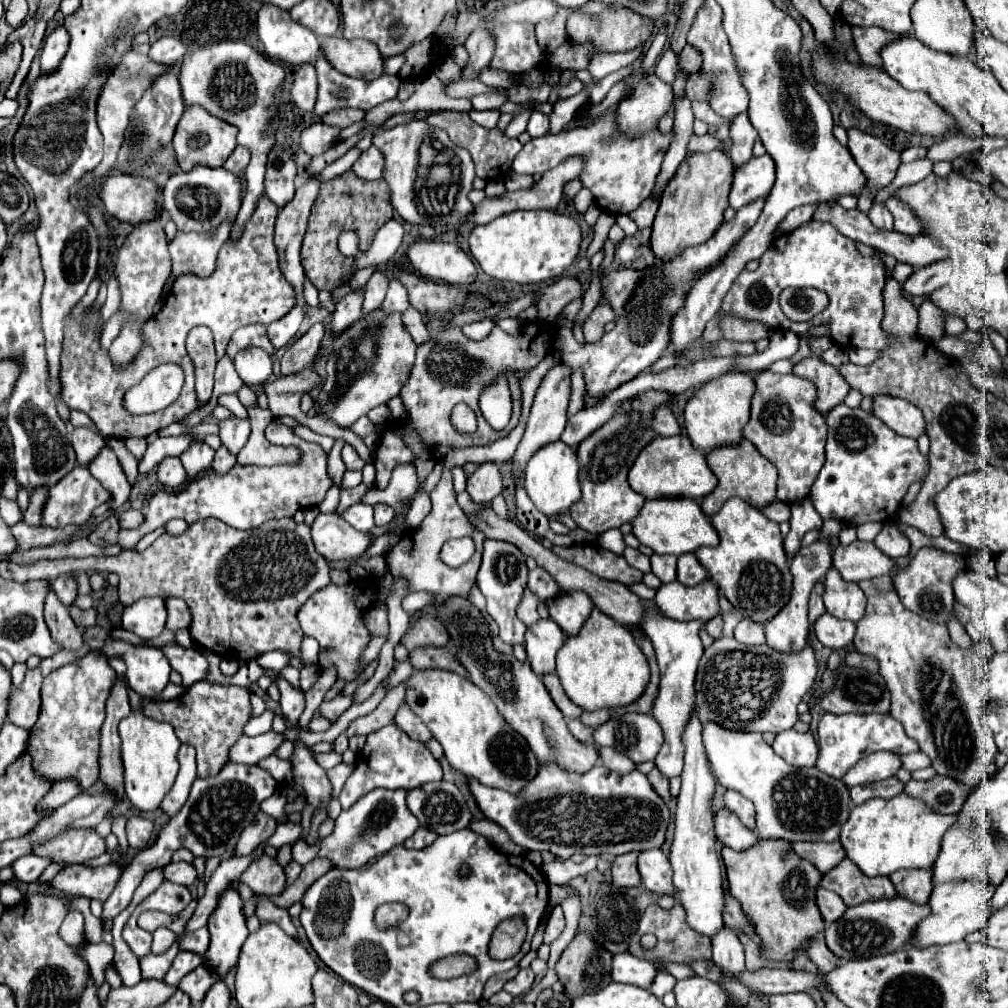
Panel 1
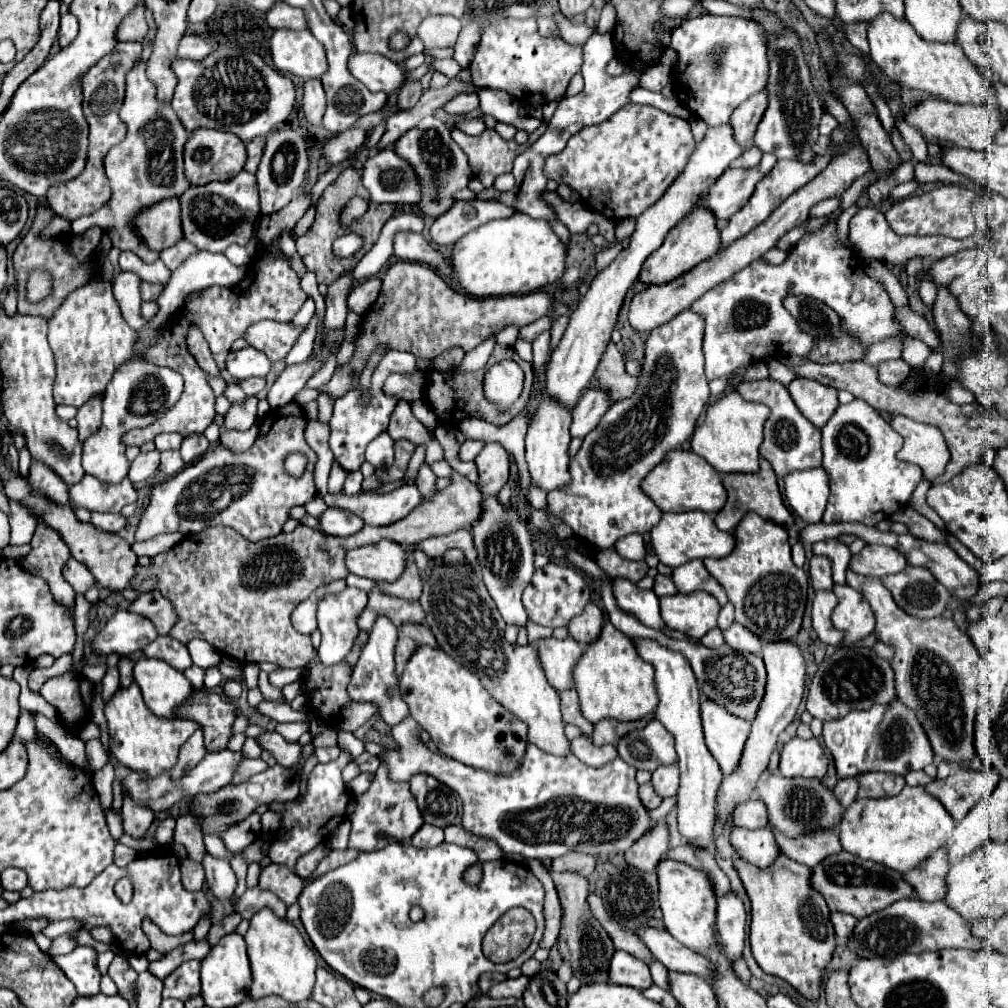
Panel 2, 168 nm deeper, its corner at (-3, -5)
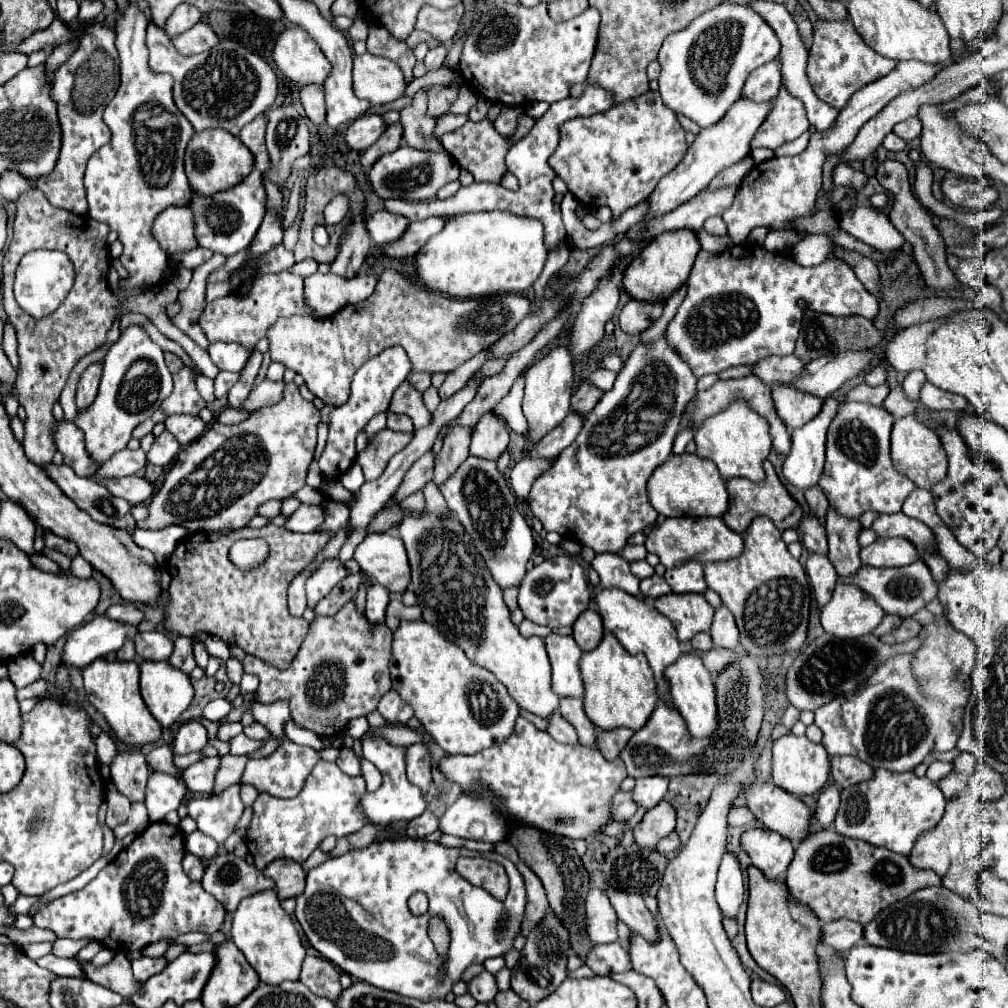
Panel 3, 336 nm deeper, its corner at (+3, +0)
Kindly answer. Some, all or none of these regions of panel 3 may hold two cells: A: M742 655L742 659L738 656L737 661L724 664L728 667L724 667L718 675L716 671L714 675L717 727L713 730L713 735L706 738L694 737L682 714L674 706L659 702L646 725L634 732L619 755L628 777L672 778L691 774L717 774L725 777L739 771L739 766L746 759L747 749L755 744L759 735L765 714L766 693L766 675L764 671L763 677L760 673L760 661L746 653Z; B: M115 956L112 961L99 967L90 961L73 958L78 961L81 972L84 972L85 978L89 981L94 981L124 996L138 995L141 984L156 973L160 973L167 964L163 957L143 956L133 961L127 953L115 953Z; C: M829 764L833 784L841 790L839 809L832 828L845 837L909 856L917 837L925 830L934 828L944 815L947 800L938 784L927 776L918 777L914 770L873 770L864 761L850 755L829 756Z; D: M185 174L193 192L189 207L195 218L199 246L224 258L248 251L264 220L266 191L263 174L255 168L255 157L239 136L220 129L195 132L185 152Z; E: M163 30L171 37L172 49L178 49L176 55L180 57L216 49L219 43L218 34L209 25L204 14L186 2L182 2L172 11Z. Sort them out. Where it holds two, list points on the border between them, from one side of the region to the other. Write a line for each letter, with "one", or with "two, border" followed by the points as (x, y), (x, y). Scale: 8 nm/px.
A: one
B: two, border (131, 960), (130, 965), (133, 977), (140, 984)
C: two, border (874, 770), (869, 778), (840, 789)
D: two, border (255, 168), (238, 184), (211, 196), (193, 193)
E: two, border (203, 17), (180, 34), (171, 38)

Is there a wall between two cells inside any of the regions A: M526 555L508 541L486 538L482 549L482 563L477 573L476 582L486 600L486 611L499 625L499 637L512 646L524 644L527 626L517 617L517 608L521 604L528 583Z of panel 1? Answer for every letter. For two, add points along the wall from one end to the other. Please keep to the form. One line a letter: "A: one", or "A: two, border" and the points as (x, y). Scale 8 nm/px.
A: one

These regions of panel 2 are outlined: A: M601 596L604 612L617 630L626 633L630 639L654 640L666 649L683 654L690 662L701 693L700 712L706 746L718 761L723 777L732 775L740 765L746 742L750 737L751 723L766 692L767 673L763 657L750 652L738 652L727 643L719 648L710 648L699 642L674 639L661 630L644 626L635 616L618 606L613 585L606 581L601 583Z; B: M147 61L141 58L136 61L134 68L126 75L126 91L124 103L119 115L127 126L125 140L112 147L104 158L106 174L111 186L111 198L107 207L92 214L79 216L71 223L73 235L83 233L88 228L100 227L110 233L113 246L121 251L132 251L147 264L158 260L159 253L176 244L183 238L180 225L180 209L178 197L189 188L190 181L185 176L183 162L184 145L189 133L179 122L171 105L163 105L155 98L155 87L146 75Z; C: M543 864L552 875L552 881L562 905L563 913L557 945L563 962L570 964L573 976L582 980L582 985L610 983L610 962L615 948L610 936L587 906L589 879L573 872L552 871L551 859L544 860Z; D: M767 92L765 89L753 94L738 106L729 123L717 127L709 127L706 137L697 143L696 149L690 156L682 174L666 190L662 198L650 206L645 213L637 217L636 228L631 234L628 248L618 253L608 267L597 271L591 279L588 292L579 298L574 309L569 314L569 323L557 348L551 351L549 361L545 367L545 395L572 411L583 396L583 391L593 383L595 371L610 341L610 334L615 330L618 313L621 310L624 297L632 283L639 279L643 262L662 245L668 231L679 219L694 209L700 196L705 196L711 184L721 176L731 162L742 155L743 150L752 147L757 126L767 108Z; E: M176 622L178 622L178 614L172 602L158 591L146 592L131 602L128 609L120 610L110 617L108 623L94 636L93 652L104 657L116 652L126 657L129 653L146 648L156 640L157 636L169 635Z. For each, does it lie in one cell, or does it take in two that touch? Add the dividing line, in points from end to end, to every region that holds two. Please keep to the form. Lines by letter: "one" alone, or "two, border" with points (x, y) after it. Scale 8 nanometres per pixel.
A: two, border (701, 695), (720, 705), (729, 713), (741, 719), (746, 719), (750, 723)
B: two, border (177, 197), (163, 197), (145, 205), (132, 220), (132, 226), (144, 244), (158, 253)
C: one
D: two, border (729, 123), (733, 138), (742, 150)
E: two, border (127, 609), (147, 617), (155, 627), (158, 635)

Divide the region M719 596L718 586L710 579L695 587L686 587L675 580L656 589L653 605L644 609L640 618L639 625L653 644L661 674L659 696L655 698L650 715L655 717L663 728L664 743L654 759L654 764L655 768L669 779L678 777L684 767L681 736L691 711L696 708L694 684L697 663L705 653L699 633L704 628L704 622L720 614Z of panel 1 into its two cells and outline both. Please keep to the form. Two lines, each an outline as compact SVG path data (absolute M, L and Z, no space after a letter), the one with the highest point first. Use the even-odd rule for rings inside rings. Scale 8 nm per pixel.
M707 579L695 587L675 580L656 589L653 606L664 617L681 622L709 621L720 614L718 586Z
M652 605L648 609L644 609L639 625L653 644L661 674L659 696L655 698L650 715L655 717L663 728L664 743L654 759L654 764L664 777L671 779L678 777L684 767L684 747L681 736L685 730L685 725L687 725L687 720L691 716L691 711L696 708L694 684L697 663L705 653L705 648L699 637L700 630L704 628L704 621L676 621L664 617Z

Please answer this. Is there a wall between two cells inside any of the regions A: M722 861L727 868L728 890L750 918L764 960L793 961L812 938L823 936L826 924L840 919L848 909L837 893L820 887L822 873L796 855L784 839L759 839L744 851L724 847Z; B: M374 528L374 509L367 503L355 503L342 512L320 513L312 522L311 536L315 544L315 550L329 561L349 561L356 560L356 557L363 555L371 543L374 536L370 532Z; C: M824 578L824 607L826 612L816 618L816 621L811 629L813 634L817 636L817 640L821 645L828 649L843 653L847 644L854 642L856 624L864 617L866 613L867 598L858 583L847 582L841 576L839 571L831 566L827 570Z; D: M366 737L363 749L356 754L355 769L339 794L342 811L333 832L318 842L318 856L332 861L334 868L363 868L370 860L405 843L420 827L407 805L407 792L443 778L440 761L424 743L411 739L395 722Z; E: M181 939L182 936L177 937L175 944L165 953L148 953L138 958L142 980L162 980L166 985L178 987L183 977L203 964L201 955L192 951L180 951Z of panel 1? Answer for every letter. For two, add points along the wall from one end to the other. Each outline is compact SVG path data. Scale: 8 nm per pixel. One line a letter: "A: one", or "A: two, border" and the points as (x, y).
A: two, border (819, 885), (815, 891), (815, 901), (825, 924)
B: two, border (339, 513), (341, 517), (358, 530), (369, 532)
C: two, border (826, 612), (837, 618), (852, 620), (856, 623)
D: two, border (407, 791), (401, 787), (375, 787), (342, 810)
E: two, border (179, 950), (170, 965), (162, 980)

